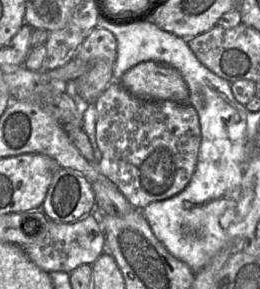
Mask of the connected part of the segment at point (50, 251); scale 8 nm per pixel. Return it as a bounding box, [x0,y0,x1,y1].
[21,212,105,273]

